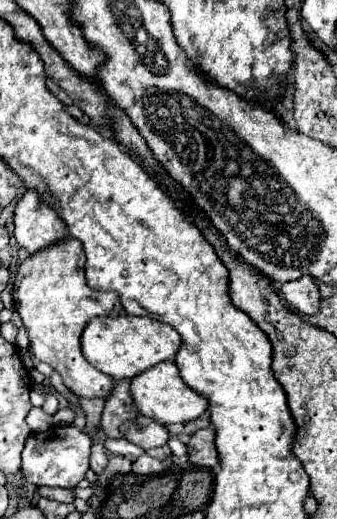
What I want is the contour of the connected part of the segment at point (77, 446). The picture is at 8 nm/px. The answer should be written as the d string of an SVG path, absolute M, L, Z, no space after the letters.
M75 424L55 426L55 432L31 434L23 448L23 464L21 474L25 482L35 486L61 486L61 488L75 488L89 470L89 456L91 456L91 438L77 428Z

